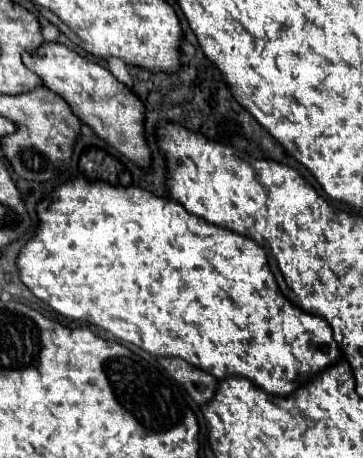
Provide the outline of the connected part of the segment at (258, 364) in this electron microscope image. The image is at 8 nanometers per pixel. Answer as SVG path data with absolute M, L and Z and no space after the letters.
M77 177L75 181L61 185L57 191L53 191L49 197L45 197L37 205L37 215L41 221L39 231L21 249L19 259L17 259L21 281L31 289L31 293L37 299L49 303L55 311L59 311L61 315L65 315L69 319L87 321L91 325L97 325L97 327L113 333L119 341L133 343L151 355L185 359L187 363L195 365L197 369L211 373L219 381L223 381L227 377L245 377L251 383L255 383L257 387L261 387L263 391L277 395L277 397L289 397L291 393L295 393L295 389L299 385L311 381L311 377L315 377L315 373L321 373L323 369L327 369L327 365L333 365L335 361L343 359L343 353L339 353L339 345L335 345L335 339L333 339L333 333L331 333L331 327L327 325L327 321L299 309L289 299L285 299L285 295L279 291L275 277L269 269L267 255L255 241L243 237L239 233L233 233L229 229L211 225L211 223L203 221L201 217L187 213L185 207L177 201L155 197L149 191L143 191L139 187L133 187L133 185L131 187L113 187L105 181L91 183L85 177Z

